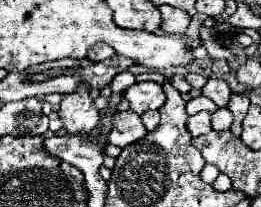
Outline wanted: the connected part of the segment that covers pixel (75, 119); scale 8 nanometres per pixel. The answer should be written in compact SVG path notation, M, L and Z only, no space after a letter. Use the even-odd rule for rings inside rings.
M83 85L75 93L69 93L61 101L59 119L67 133L83 133L93 131L99 123L99 111L89 97L89 89Z

